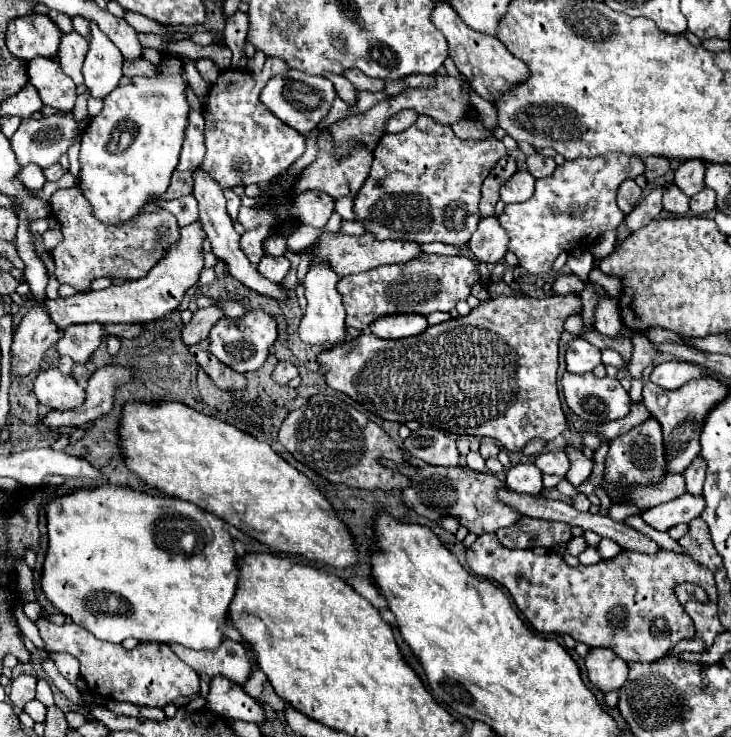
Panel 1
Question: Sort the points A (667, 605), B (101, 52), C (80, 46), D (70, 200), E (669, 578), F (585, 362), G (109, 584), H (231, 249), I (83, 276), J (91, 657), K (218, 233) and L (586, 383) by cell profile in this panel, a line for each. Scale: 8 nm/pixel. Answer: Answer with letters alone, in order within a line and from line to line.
A E
B
C
D I
F
G
H K
J
L

